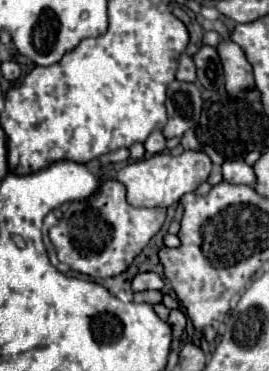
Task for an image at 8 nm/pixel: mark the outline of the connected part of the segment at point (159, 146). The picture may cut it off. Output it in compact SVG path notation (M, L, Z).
M153 132L149 138L147 138L147 142L145 142L145 150L147 150L147 154L159 154L159 152L163 152L165 150L165 136L163 136L163 132Z

